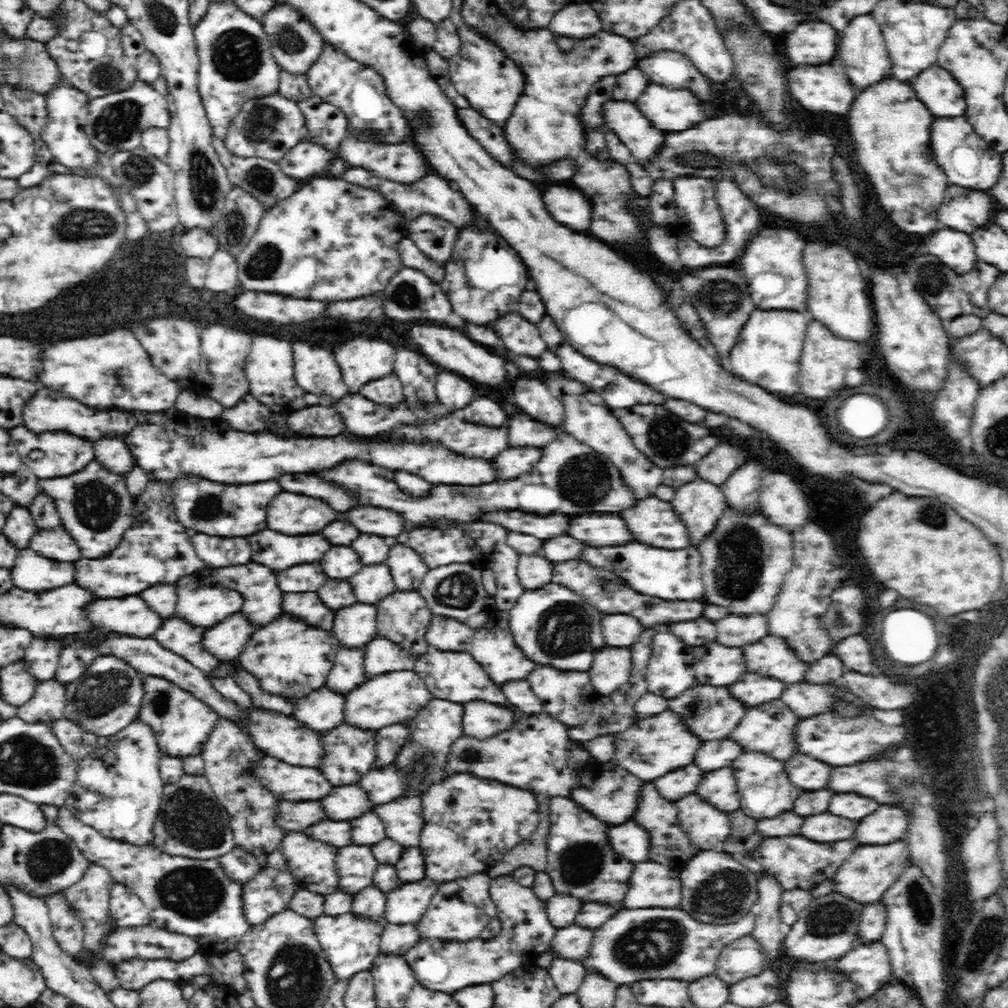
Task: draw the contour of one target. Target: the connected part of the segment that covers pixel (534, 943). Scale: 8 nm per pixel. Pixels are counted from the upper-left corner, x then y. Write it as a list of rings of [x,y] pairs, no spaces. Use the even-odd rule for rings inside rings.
[[[512,876],[493,879],[490,892],[502,925],[498,934],[494,938],[478,937],[466,942],[442,938],[422,939],[404,954],[418,983],[430,990],[454,994],[470,986],[498,982],[510,971],[527,963],[535,963],[537,955],[550,951],[558,928],[548,918],[547,901],[540,900],[532,887],[518,884]]]

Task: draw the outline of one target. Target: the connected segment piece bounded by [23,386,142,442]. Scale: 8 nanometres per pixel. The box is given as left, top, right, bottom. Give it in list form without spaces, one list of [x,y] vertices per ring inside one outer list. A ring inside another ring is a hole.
[[[42,386],[30,396],[28,402],[24,402],[23,422],[30,426],[30,430],[70,430],[70,434],[78,434],[84,438],[100,440],[108,436],[120,436],[124,432],[130,432],[136,424],[140,425],[142,420],[136,412],[120,412],[120,410],[98,410],[98,408],[88,408],[82,402],[70,400],[62,396],[60,392],[54,392],[48,386]]]

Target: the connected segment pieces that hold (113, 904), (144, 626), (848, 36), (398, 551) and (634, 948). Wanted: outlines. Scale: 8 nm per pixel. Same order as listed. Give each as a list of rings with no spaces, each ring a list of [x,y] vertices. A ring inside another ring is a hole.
[[[114,883],[111,890],[108,914],[118,927],[144,926],[152,921],[142,899],[120,883]]]
[[[138,594],[124,598],[106,598],[94,606],[94,626],[136,638],[150,638],[160,630],[162,624],[164,618],[148,608],[148,604]]]
[[[871,13],[851,18],[846,29],[840,32],[837,54],[839,61],[844,64],[847,77],[858,90],[872,86],[880,78],[886,77],[886,74],[891,74],[891,62],[881,23]]]
[[[393,539],[389,541],[389,555],[385,563],[391,568],[398,591],[419,590],[423,578],[430,570],[418,551]]]
[[[662,907],[620,909],[600,928],[590,956],[580,960],[585,968],[598,970],[606,978],[620,985],[638,980],[674,979],[691,984],[709,977],[716,970],[722,949],[739,938],[750,935],[756,924],[752,911],[733,923],[702,922],[685,910]]]

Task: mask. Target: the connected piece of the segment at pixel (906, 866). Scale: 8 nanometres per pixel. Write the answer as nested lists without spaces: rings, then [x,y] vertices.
[[[900,840],[886,844],[864,844],[852,852],[852,856],[844,862],[842,870],[838,870],[832,879],[836,892],[866,905],[880,901],[901,875],[910,870],[910,866],[914,866],[914,862],[908,842]]]

